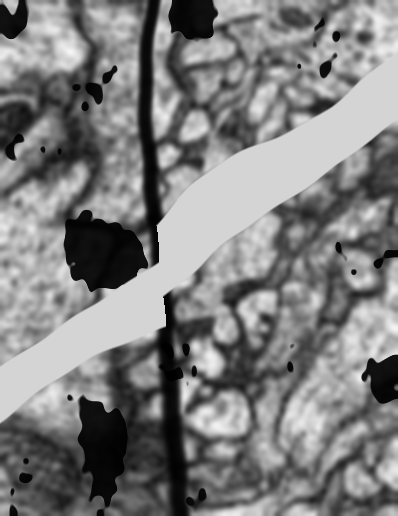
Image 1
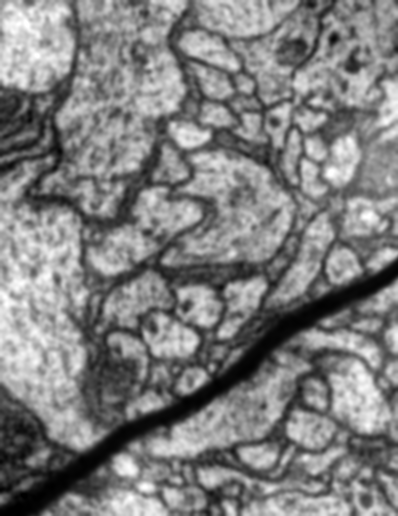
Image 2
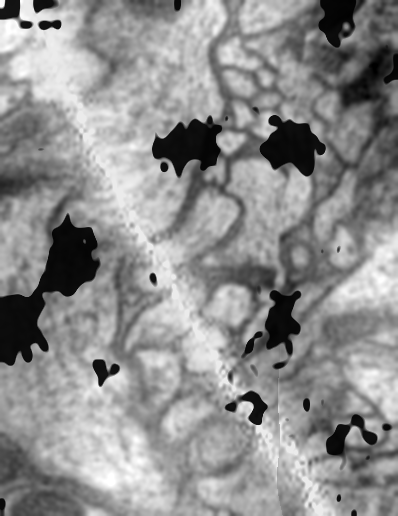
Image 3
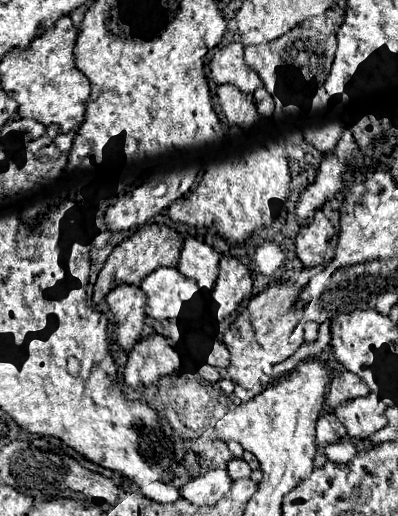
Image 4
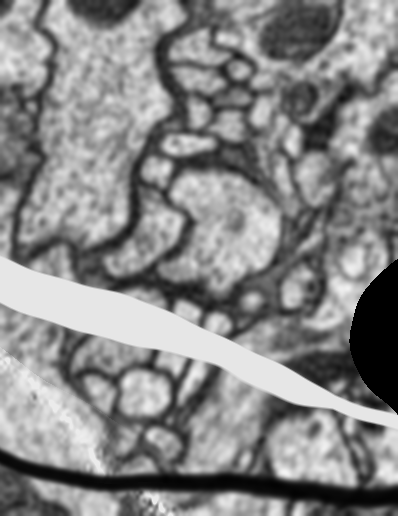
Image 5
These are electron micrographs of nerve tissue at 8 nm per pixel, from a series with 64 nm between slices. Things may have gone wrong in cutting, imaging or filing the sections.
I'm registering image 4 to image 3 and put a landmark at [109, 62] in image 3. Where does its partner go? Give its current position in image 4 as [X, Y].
[96, 86]

